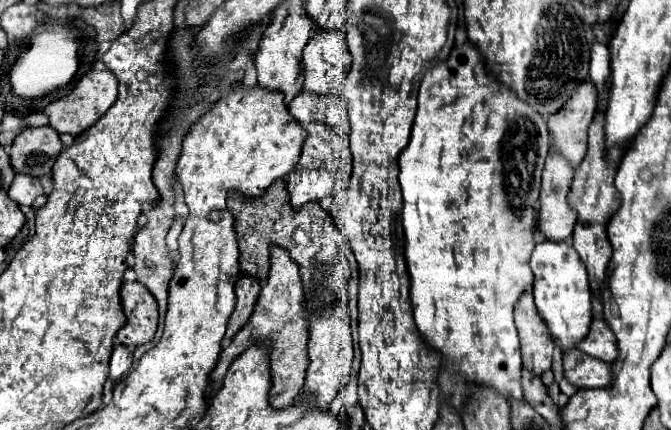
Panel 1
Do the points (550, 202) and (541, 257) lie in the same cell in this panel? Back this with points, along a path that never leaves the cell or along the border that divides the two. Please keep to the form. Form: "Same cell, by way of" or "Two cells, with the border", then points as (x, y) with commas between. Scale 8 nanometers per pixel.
Two cells, with the border (541, 239), (553, 241), (556, 243), (571, 242)

